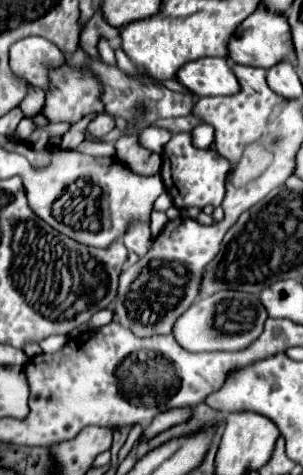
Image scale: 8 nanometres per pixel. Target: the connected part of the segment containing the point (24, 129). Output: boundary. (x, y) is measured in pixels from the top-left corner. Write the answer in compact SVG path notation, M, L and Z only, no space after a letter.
M24 117L16 128L16 134L21 140L26 140L37 128L32 119Z

